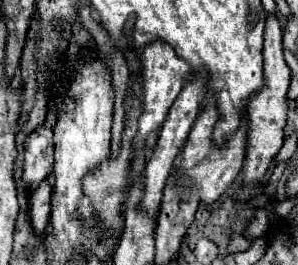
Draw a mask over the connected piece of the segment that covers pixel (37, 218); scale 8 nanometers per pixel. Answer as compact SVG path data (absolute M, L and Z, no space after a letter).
M53 189L31 191L31 223L39 235L45 231L45 225L49 223L51 193L53 193Z

